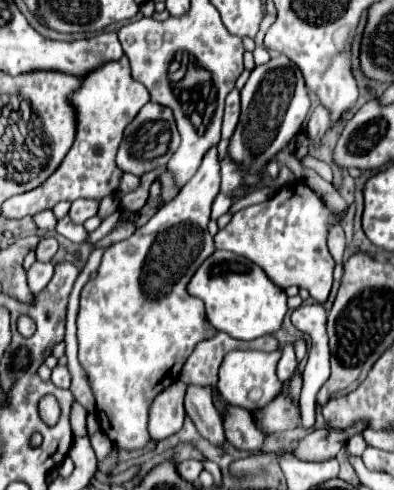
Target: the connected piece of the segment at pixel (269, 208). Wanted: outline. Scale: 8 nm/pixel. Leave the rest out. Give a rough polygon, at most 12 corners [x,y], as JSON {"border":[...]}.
{"border":[[308,184],[238,210],[216,248],[326,302],[342,224]]}

